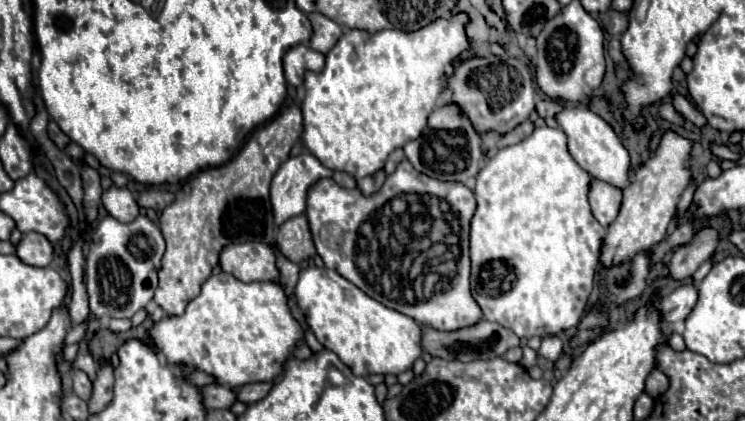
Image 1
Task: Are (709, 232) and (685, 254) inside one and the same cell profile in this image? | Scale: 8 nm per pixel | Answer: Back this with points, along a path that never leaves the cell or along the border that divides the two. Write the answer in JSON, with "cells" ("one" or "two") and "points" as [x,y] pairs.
{"cells":"one","points":[[696,244]]}

